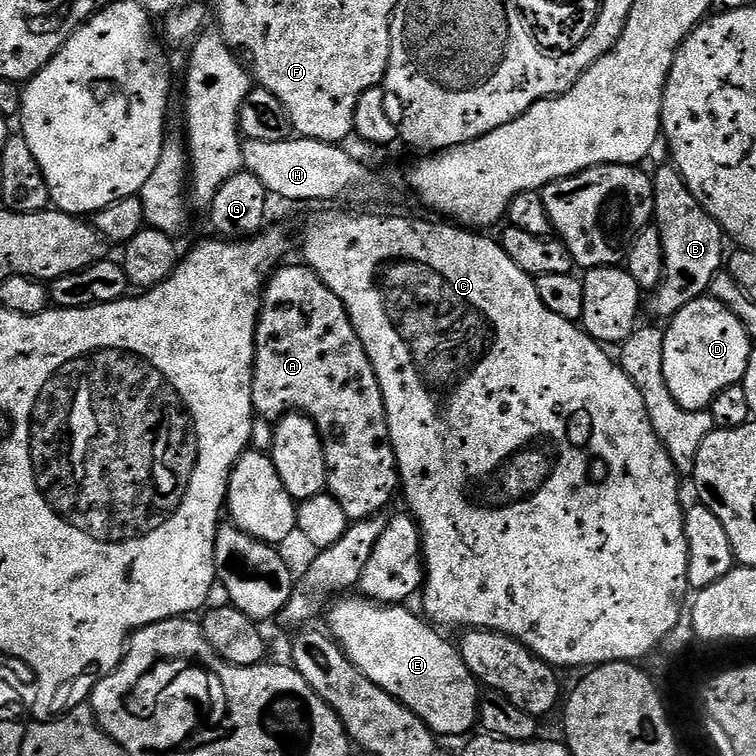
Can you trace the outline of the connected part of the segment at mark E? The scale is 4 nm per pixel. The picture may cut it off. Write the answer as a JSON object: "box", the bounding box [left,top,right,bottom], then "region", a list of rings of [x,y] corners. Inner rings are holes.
{"box":[327,598,482,737],"region":[[[348,598],[337,599],[331,605],[333,608],[332,613],[330,613],[331,608],[327,613],[327,616],[329,615],[329,626],[327,625],[327,627],[336,643],[340,645],[344,655],[352,661],[352,665],[366,678],[370,678],[370,682],[374,682],[382,690],[386,690],[386,694],[390,694],[401,704],[405,704],[437,737],[464,735],[467,737],[473,731],[471,728],[475,729],[478,724],[482,688],[466,666],[457,645],[443,640],[439,636],[441,633],[427,619],[407,612],[407,607],[385,606],[363,598],[344,599]]]}

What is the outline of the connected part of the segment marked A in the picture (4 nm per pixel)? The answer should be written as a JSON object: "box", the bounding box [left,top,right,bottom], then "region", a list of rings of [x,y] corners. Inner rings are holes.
{"box":[252,262,400,522],"region":[[[297,262],[297,264],[290,265],[289,268],[287,266],[277,268],[269,276],[267,284],[264,285],[264,299],[260,301],[260,321],[256,327],[256,366],[252,370],[252,411],[259,419],[269,422],[281,420],[282,417],[289,414],[299,414],[311,420],[312,425],[320,434],[320,441],[324,444],[324,457],[328,467],[327,491],[336,499],[338,506],[342,506],[342,510],[346,510],[346,518],[349,522],[379,517],[384,512],[383,508],[391,502],[392,495],[395,492],[397,495],[400,475],[396,471],[396,455],[390,442],[384,399],[382,390],[378,386],[378,378],[374,374],[374,366],[350,322],[346,306],[340,301],[338,294],[334,294],[334,290],[330,290],[330,286],[326,286],[326,282],[322,282],[322,278],[318,278],[318,274],[303,263]]]}

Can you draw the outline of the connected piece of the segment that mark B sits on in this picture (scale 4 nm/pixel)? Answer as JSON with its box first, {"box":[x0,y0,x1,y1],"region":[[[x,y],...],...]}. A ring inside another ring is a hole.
{"box":[646,162,726,318],"region":[[[665,162],[652,176],[654,190],[654,226],[664,247],[664,277],[651,293],[652,301],[646,308],[656,316],[671,318],[690,302],[705,295],[710,282],[721,271],[726,260],[726,233],[714,217],[694,198],[682,174],[671,163]]]}

